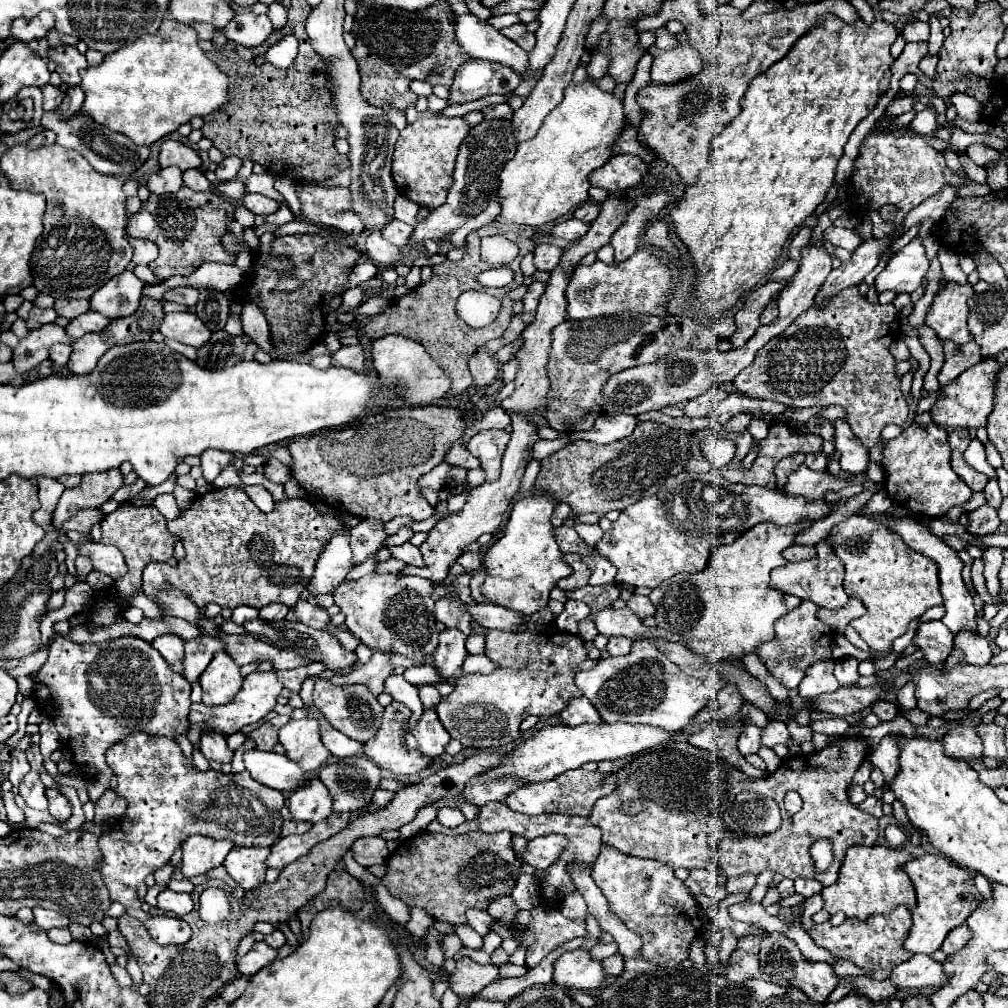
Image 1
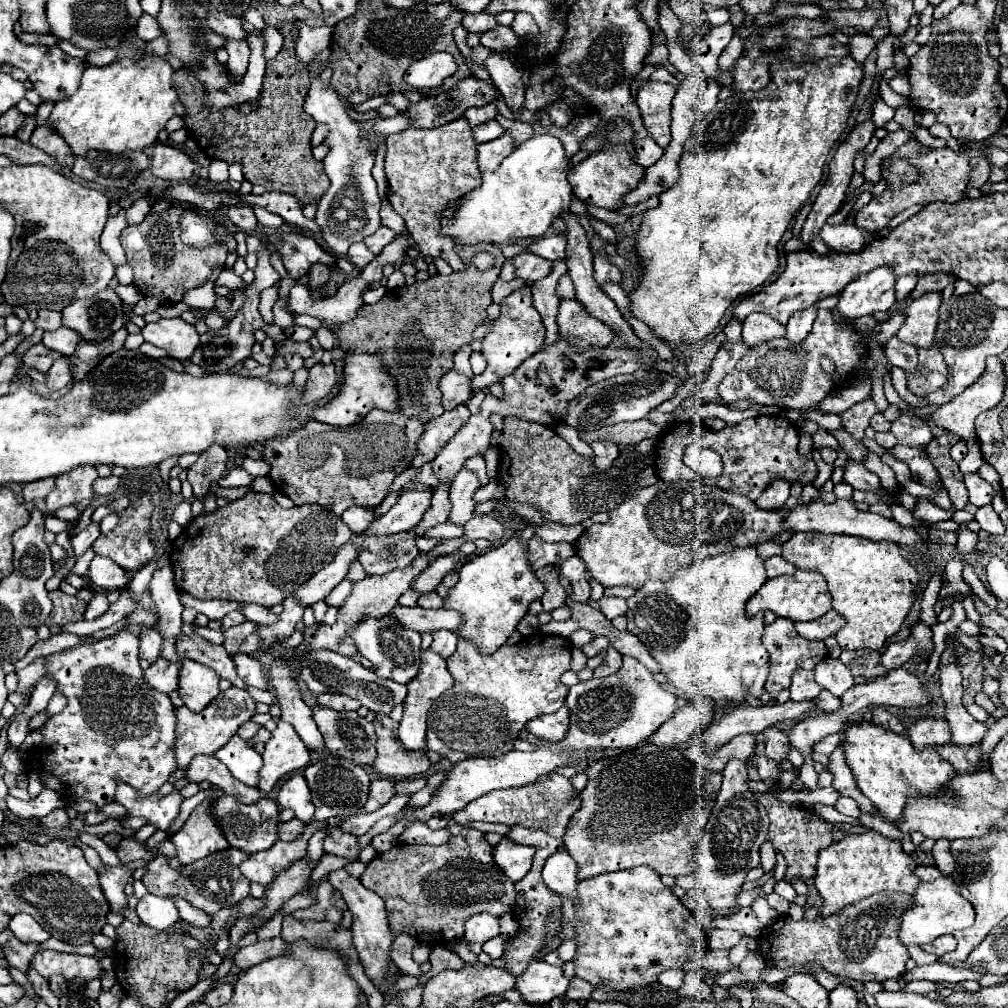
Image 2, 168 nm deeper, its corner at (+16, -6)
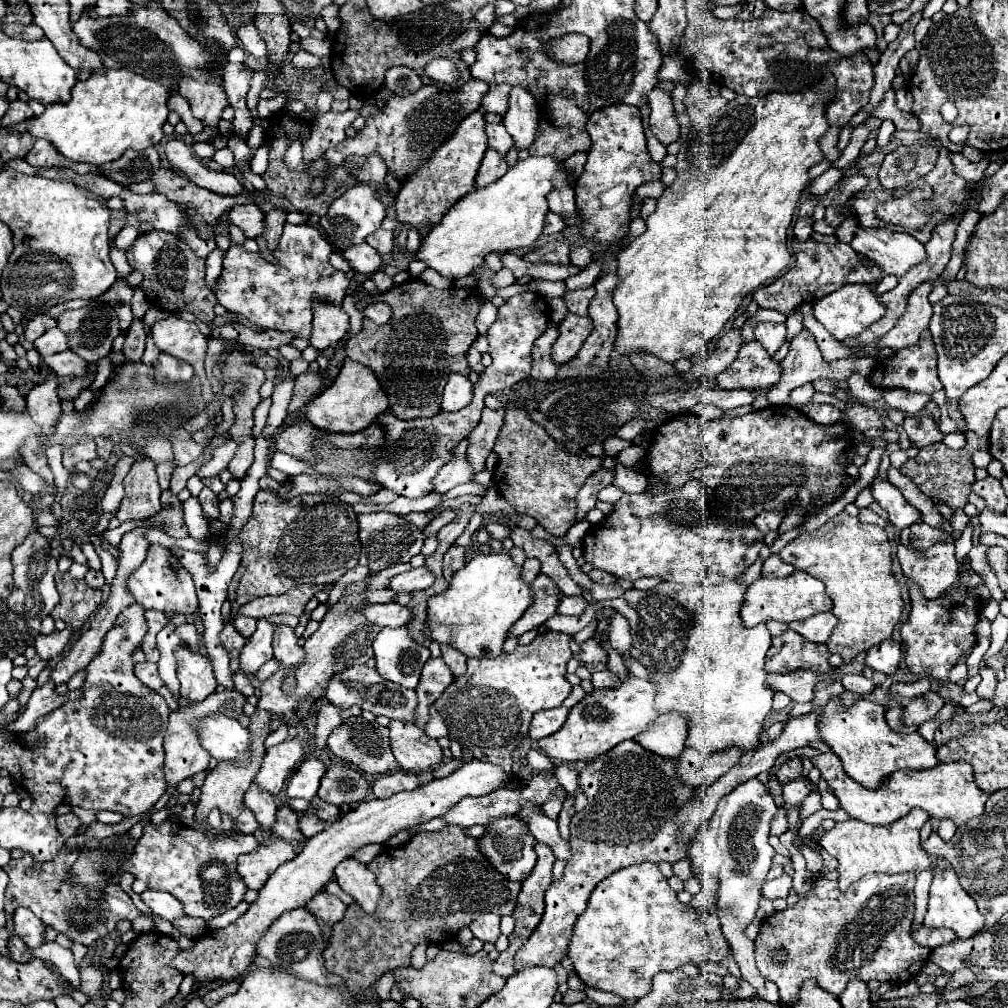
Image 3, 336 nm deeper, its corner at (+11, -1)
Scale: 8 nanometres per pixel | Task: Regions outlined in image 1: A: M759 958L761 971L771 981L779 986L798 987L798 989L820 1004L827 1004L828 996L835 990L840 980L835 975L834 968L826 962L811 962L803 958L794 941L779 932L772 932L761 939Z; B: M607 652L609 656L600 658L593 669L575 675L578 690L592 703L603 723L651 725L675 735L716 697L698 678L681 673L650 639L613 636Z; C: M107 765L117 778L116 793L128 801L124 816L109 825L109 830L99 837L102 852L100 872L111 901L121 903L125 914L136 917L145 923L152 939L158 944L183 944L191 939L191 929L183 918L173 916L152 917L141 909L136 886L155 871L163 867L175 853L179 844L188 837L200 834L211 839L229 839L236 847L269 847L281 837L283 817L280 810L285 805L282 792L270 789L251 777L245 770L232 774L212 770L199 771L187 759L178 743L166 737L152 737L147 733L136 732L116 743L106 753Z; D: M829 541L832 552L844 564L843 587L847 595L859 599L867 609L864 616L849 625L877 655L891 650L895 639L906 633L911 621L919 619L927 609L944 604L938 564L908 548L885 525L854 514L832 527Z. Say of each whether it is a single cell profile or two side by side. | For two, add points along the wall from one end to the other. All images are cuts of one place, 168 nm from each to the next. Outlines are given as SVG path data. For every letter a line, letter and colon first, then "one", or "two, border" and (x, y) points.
A: one
B: two, border (633, 640), (627, 654), (609, 656)
C: one
D: one

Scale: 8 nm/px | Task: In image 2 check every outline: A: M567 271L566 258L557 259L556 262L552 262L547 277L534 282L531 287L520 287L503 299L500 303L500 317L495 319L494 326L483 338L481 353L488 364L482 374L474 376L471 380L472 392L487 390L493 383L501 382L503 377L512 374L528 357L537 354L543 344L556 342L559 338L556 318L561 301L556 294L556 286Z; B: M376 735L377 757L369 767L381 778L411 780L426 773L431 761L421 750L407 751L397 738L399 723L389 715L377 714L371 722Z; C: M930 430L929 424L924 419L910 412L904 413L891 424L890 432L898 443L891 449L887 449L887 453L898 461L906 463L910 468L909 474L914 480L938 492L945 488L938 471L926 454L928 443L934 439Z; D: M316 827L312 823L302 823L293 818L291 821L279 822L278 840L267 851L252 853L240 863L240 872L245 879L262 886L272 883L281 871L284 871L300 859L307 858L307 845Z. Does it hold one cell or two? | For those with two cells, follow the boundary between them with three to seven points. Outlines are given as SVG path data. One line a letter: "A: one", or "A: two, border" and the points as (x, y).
A: two, border (531, 287), (533, 307), (541, 318), (544, 327), (544, 343)
B: one
C: one
D: two, border (305, 824), (304, 829), (296, 838), (289, 841), (278, 840)

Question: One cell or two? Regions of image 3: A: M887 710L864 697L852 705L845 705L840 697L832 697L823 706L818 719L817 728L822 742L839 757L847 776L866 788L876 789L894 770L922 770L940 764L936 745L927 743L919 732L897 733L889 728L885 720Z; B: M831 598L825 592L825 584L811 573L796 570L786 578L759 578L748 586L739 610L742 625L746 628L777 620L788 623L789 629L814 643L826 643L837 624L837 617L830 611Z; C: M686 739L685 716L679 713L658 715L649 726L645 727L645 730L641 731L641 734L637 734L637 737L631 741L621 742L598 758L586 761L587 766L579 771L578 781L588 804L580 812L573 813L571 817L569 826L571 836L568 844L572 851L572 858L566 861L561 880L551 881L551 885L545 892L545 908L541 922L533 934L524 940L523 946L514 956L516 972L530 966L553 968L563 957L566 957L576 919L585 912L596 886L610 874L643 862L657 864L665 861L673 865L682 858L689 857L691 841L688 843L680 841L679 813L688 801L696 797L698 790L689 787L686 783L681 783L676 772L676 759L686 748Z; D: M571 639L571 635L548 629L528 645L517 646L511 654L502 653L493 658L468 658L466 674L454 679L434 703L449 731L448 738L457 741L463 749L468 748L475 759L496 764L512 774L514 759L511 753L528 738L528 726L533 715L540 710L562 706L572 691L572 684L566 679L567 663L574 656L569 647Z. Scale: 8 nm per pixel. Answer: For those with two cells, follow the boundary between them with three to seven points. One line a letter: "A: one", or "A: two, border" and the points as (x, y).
A: one
B: two, border (830, 611), (820, 611), (804, 619), (797, 619), (788, 623)
C: two, border (632, 740), (652, 753), (675, 759)
D: one

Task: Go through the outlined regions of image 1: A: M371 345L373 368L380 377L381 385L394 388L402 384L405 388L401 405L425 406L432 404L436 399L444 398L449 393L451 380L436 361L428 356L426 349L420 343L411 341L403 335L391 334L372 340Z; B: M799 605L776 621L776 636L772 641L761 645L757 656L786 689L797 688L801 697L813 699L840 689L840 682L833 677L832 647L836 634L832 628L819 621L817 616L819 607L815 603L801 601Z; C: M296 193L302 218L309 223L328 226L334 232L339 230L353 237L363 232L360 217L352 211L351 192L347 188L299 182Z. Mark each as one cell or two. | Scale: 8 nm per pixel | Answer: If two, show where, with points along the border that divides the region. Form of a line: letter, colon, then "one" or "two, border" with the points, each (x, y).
A: one
B: two, border (831, 660), (819, 660), (811, 664), (804, 671), (804, 676), (797, 688)
C: one

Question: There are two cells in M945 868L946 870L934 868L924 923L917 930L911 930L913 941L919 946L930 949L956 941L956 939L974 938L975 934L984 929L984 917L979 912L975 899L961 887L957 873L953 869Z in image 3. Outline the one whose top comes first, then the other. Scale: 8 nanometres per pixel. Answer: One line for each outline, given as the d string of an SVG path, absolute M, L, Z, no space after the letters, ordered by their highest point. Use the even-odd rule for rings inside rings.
M948 867L946 870L934 868L933 881L929 889L927 914L924 917L924 926L929 928L948 928L953 930L956 939L974 938L975 934L984 929L984 917L979 912L975 899L965 891L960 884L957 873Z
M924 923L917 930L911 930L911 936L916 944L930 949L956 941L956 935L953 930L948 928L929 928L924 926Z

